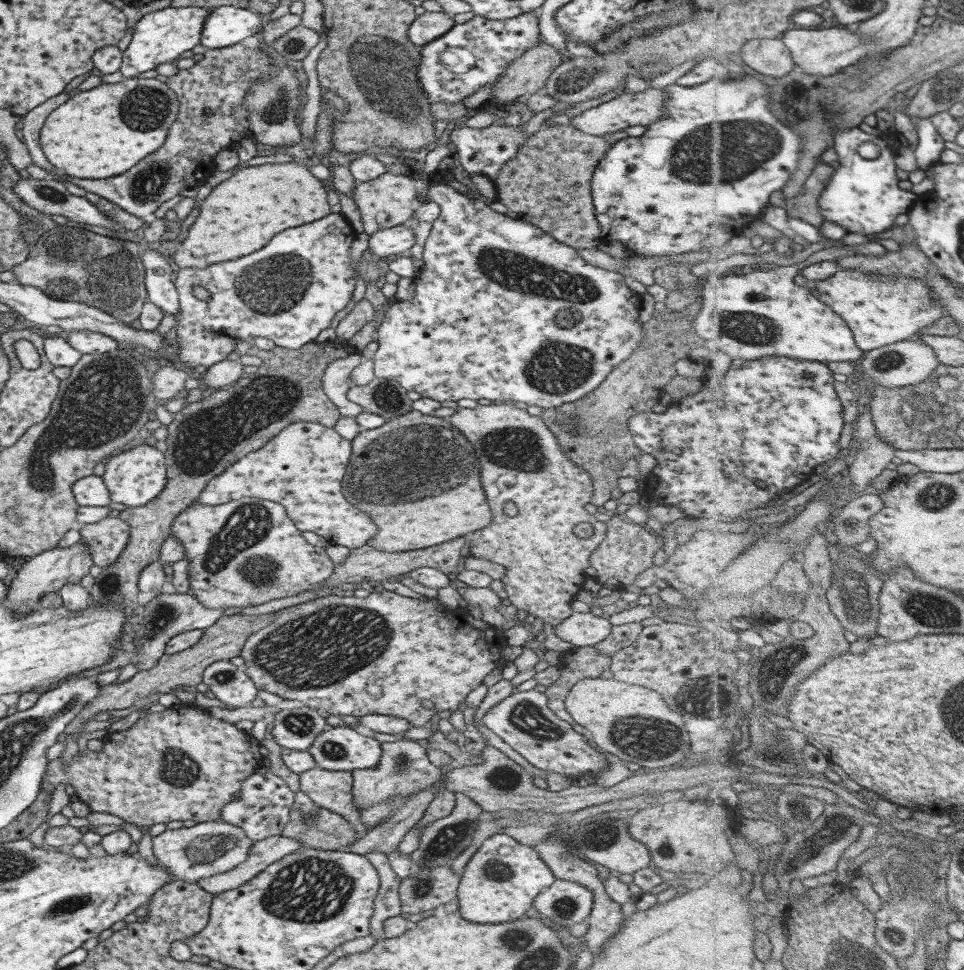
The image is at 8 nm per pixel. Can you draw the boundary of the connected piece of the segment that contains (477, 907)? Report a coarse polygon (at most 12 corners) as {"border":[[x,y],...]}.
{"border":[[501,831],[461,875],[464,920],[520,919],[556,880]]}

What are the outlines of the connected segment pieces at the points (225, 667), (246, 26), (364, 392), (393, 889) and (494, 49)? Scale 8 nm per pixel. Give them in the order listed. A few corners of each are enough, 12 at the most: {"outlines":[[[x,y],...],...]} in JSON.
{"outlines":[[[218,660],[202,681],[229,709],[248,707],[258,697],[244,669]],[[224,5],[204,23],[200,44],[226,48],[258,33],[260,13]],[[396,380],[350,386],[348,400],[386,419],[413,410]],[[383,852],[363,855],[379,874],[371,935],[382,938],[385,920],[402,914],[401,878]],[[474,15],[420,46],[430,103],[462,103],[541,42],[538,16]]]}

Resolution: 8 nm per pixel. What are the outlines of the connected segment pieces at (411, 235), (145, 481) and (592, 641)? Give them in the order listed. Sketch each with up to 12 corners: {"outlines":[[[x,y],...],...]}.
{"outlines":[[[407,224],[378,230],[367,255],[409,254],[415,233]],[[137,442],[104,460],[111,502],[154,500],[167,483],[165,456]],[[574,611],[554,628],[558,640],[595,646],[610,634],[608,618]]]}

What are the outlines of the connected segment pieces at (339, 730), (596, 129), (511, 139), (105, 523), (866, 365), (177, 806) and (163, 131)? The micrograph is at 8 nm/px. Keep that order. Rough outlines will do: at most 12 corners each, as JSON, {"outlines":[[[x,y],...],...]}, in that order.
{"outlines":[[[353,726],[322,732],[307,752],[320,769],[376,766],[381,743]],[[665,88],[622,92],[570,117],[594,136],[645,126],[665,111]],[[519,126],[452,130],[464,170],[495,179],[531,134]],[[106,517],[78,527],[96,566],[116,562],[130,538],[127,522]],[[921,338],[868,351],[863,372],[900,388],[926,382],[940,366]],[[199,704],[148,711],[41,789],[140,827],[219,821],[264,760]],[[156,77],[53,110],[48,162],[118,176],[165,143],[179,106]]]}

